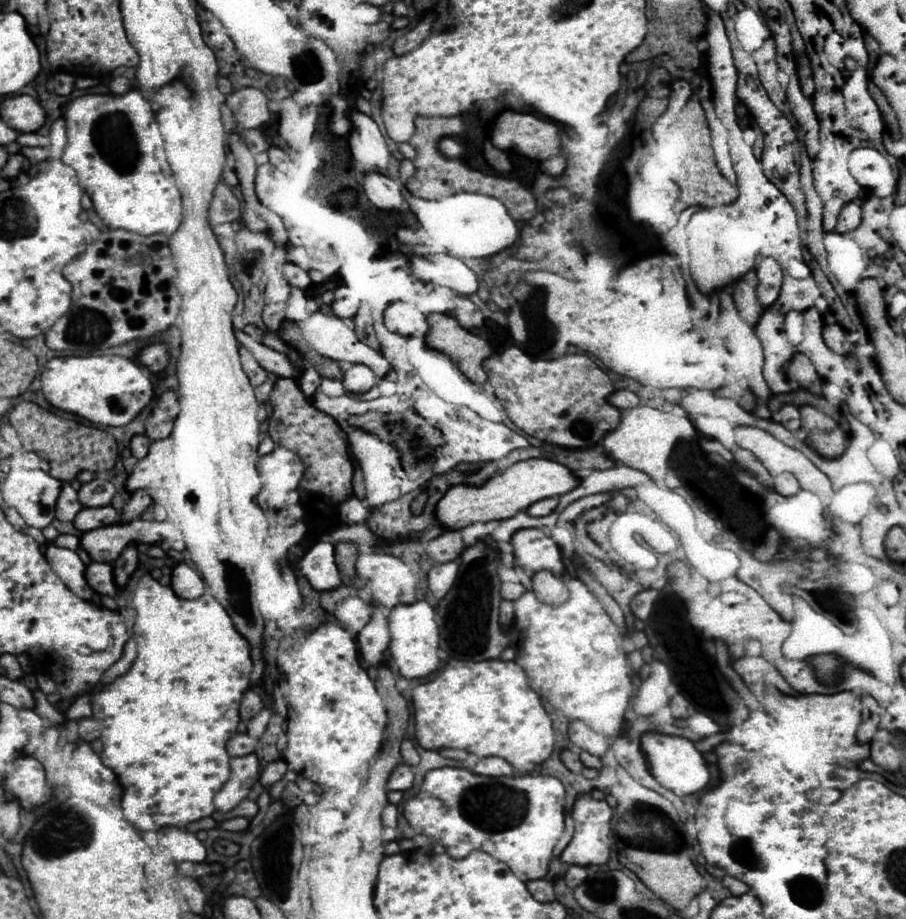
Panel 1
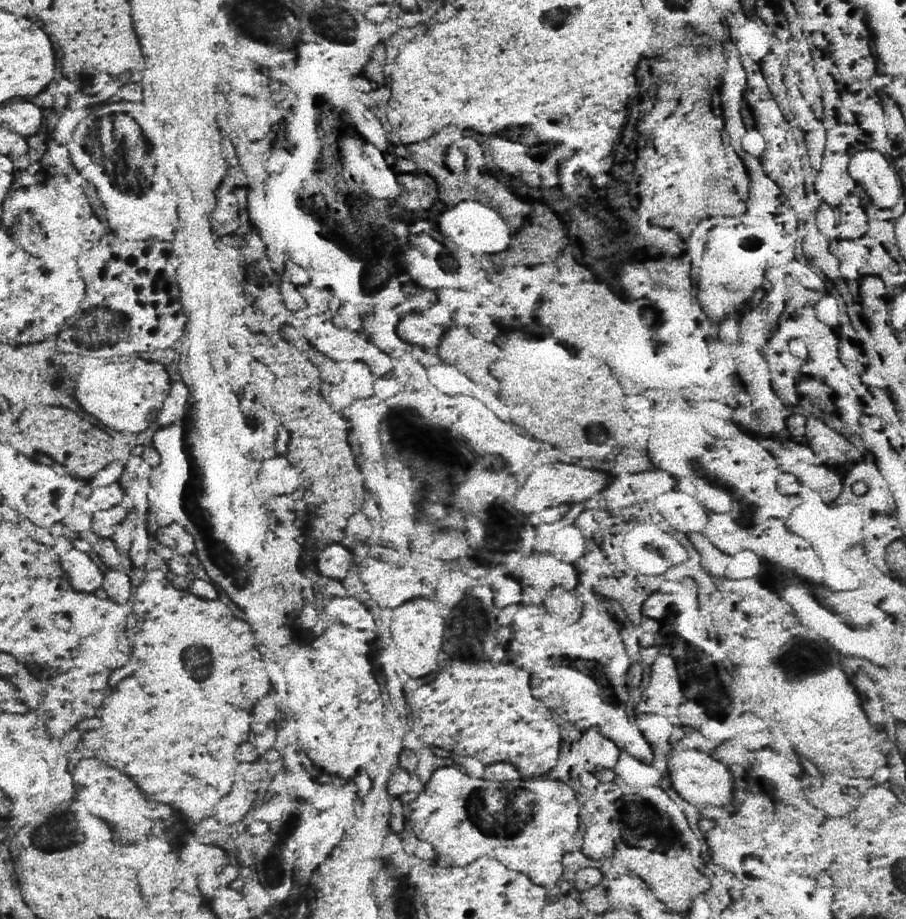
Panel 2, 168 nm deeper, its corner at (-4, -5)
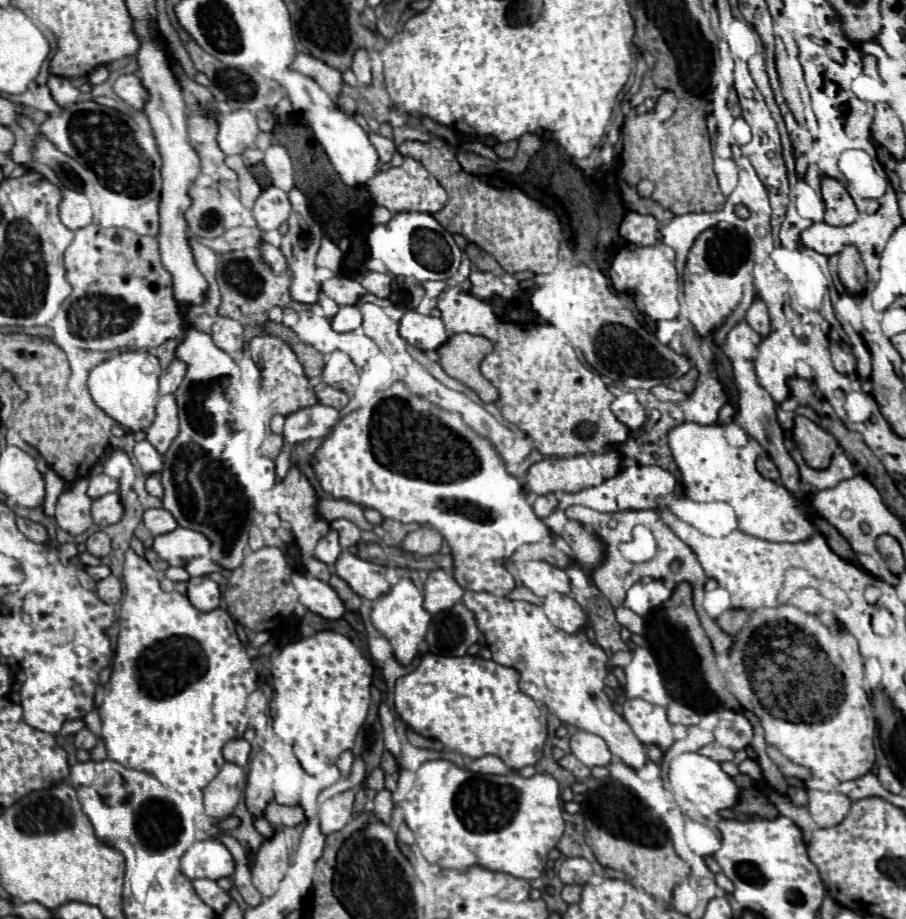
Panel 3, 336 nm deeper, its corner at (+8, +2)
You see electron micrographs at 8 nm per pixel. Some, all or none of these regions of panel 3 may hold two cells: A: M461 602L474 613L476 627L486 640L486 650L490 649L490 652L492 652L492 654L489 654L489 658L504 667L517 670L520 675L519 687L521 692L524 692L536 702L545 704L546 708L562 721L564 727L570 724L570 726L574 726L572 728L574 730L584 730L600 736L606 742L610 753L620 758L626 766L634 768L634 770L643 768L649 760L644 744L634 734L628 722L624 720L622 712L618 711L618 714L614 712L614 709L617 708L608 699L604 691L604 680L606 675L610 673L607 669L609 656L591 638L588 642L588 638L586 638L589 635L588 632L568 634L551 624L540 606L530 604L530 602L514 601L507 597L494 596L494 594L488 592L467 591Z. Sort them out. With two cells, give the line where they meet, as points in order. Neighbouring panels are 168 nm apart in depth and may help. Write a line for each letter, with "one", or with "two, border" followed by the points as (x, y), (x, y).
A: one

